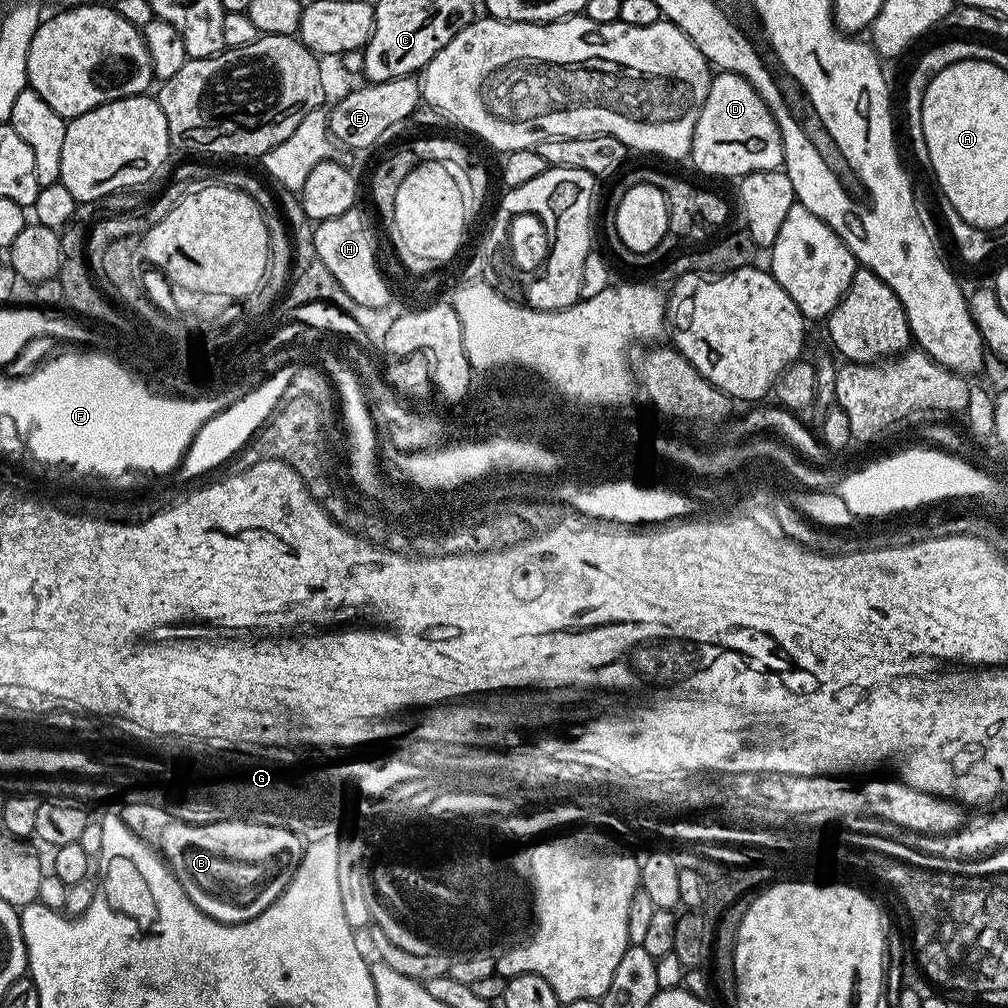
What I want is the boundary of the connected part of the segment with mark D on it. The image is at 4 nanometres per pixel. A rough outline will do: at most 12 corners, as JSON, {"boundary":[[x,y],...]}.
{"boundary":[[717,71],[690,161],[739,178],[784,162],[780,128],[738,74]]}

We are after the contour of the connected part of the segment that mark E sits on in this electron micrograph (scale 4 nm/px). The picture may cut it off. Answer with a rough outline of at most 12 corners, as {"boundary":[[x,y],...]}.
{"boundary":[[399,76],[348,92],[328,115],[333,141],[368,148],[416,107]]}

